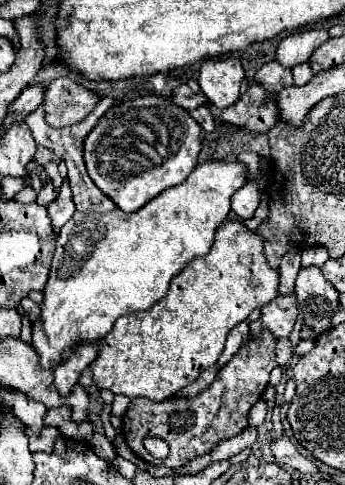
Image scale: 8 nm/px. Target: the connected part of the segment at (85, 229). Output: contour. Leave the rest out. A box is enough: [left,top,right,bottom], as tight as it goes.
[32,160,246,368]

